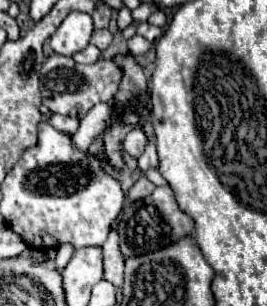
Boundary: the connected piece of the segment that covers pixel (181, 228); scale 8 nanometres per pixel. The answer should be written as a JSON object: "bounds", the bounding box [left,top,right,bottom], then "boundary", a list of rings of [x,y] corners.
{"bounds":[116,184,194,258],"boundary":[[[168,184],[166,186],[158,186],[144,200],[130,202],[120,212],[116,222],[118,222],[118,234],[120,234],[120,248],[122,248],[122,254],[126,258],[140,256],[140,254],[170,246],[172,242],[176,242],[182,236],[192,234],[192,230],[194,230],[194,220],[180,210],[176,198],[174,198],[174,192],[172,192],[172,188]]]}

